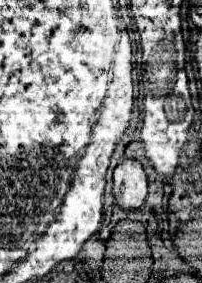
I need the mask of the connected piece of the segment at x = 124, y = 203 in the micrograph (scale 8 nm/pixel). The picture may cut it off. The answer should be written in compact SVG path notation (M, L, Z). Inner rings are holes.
M124 157L114 169L114 197L124 209L140 209L148 195L144 167L138 159Z

